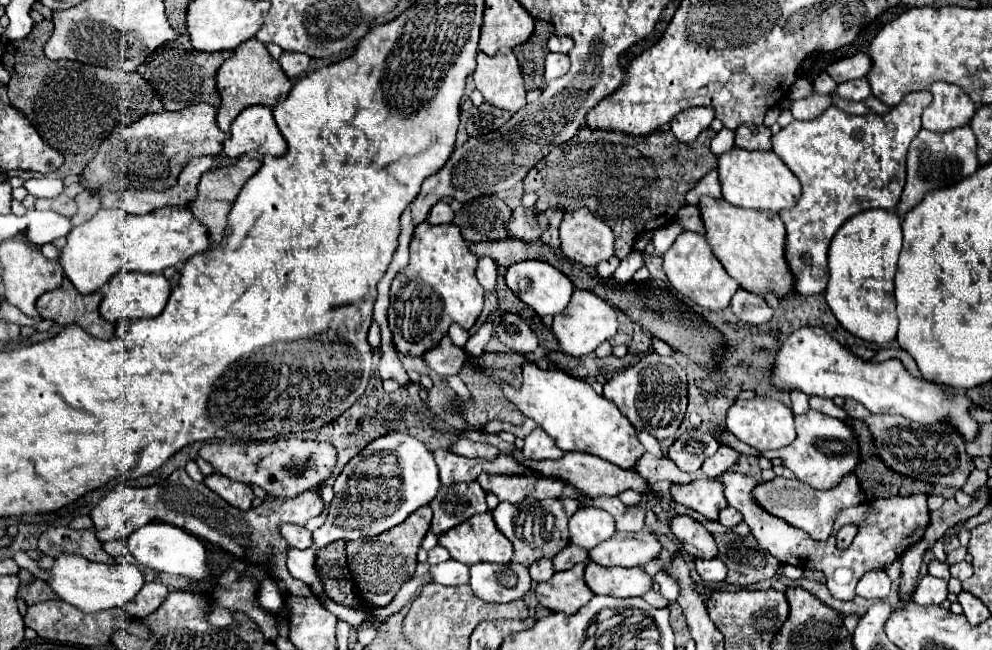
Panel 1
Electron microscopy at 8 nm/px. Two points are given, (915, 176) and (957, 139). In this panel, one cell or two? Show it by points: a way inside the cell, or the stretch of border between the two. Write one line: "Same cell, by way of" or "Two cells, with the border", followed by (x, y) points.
Same cell, by way of (944, 156), (950, 146)

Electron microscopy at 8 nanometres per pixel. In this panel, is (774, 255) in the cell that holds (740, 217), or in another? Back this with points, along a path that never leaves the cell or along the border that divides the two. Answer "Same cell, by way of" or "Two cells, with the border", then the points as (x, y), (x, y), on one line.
Same cell, by way of (756, 231)

